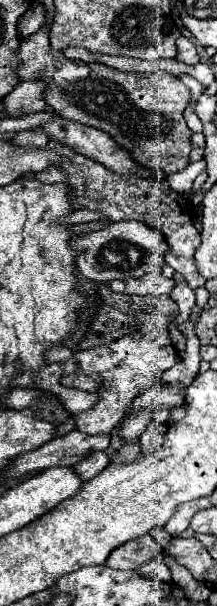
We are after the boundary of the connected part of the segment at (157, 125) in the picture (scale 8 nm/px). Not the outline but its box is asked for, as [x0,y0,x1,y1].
[19,18,193,172]

